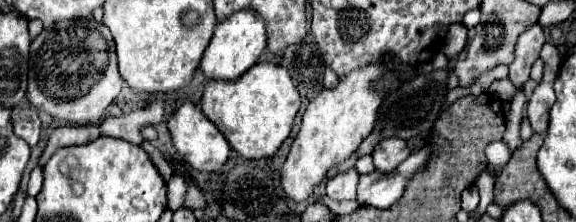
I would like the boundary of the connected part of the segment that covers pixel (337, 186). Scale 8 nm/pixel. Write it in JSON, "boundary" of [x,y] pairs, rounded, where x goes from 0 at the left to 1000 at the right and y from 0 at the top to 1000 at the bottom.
{"boundary":[[[608,757],[601,775],[587,775],[583,793],[569,802],[569,829],[566,829],[566,874],[576,892],[576,901],[615,901],[618,892],[618,838],[622,838],[622,766],[618,757]]]}

